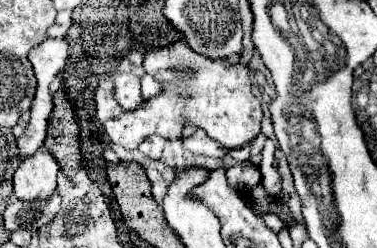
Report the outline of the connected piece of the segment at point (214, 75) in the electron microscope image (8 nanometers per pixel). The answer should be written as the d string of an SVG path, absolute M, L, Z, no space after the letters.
M179 39L161 49L147 49L143 53L143 69L161 83L163 93L155 95L139 109L105 123L105 131L115 145L137 149L139 143L153 133L175 141L181 137L185 125L205 129L205 133L219 141L225 149L239 149L257 137L263 111L257 97L251 93L251 73L255 73L251 65L229 63L227 57L211 59L199 55L185 39Z

